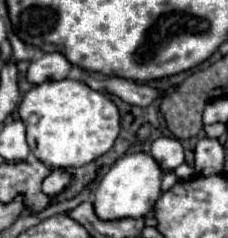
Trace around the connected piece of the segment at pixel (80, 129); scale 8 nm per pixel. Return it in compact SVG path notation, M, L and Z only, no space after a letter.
M62 79L34 85L24 95L18 111L26 125L26 139L32 155L52 169L82 167L96 161L110 151L120 133L120 113L116 103L82 81Z

